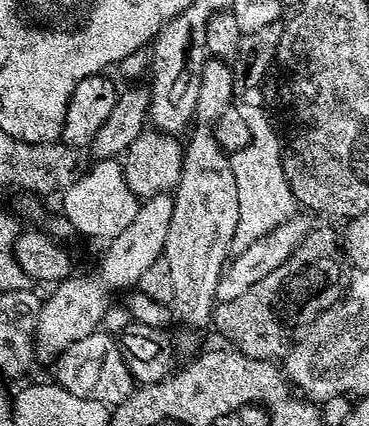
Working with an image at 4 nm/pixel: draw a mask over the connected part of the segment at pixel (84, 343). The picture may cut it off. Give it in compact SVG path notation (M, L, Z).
M98 329L87 337L76 339L55 360L57 366L56 382L67 388L77 397L87 397L99 401L110 408L117 407L135 390L133 372L125 364L118 340L114 336Z

